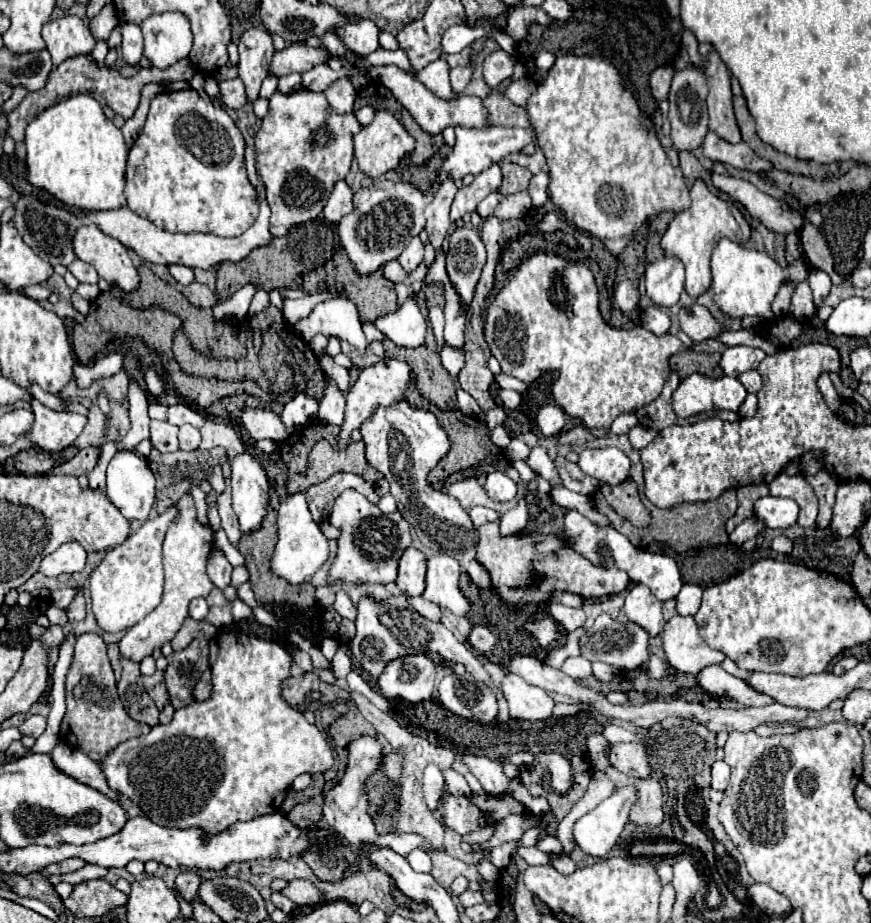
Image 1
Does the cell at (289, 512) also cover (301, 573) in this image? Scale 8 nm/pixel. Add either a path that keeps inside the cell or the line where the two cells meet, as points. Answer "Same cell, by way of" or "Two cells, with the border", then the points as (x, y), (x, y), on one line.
Same cell, by way of (304, 543)

